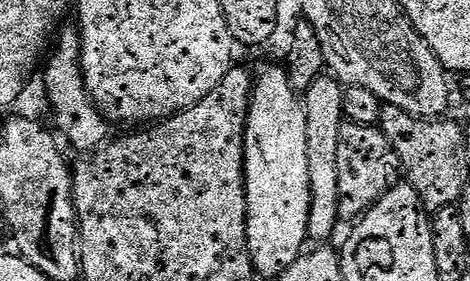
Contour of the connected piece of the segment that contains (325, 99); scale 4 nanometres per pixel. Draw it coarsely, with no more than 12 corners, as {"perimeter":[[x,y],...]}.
{"perimeter":[[345,87],[303,91],[310,168],[308,242],[328,244],[338,212]]}

